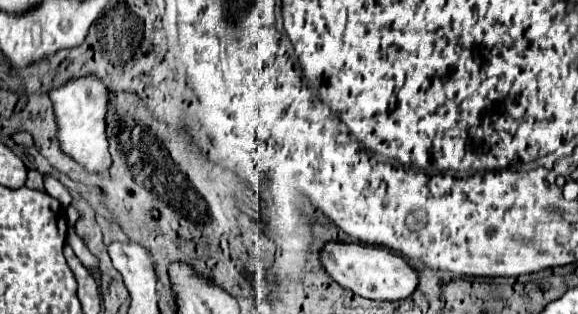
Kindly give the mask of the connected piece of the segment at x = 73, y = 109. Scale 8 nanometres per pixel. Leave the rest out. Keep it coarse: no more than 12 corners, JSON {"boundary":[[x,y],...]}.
{"boundary":[[94,75],[50,91],[58,141],[88,171],[110,167],[108,93]]}

